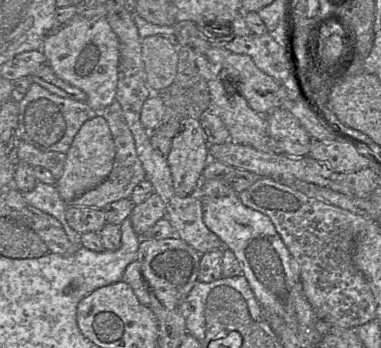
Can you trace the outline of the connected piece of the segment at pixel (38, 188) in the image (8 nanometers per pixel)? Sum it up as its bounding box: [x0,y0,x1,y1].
[22,181,81,244]

